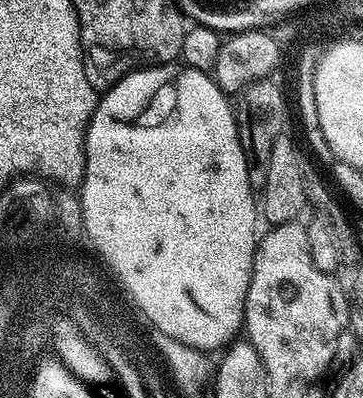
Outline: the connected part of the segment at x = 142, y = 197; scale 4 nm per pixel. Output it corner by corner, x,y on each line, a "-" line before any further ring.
182,62
156,64
153,68
136,68
106,89
100,95
99,105
87,127
87,154
91,157
91,169
85,184
85,224
91,227
93,243
99,244
100,250
114,262
117,275
123,276
134,300
139,300
140,310
148,315
152,325
208,354
226,349
244,327
243,307
247,301
247,287
253,274
257,247
257,192
249,182
245,150
239,141
239,128
235,125
235,109
232,101
227,100
230,100
228,93
208,73
189,68

